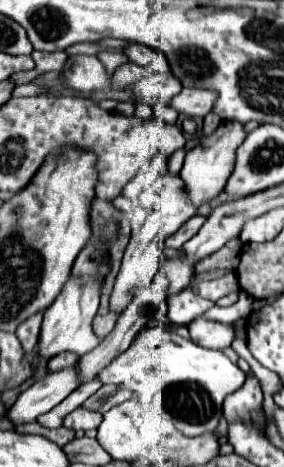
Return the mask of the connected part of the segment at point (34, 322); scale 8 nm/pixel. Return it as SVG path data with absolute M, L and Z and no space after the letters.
M38 312L38 316L32 316L18 326L16 336L22 342L22 348L26 354L30 354L30 352L34 352L34 348L38 348L40 326L42 326L42 312Z

